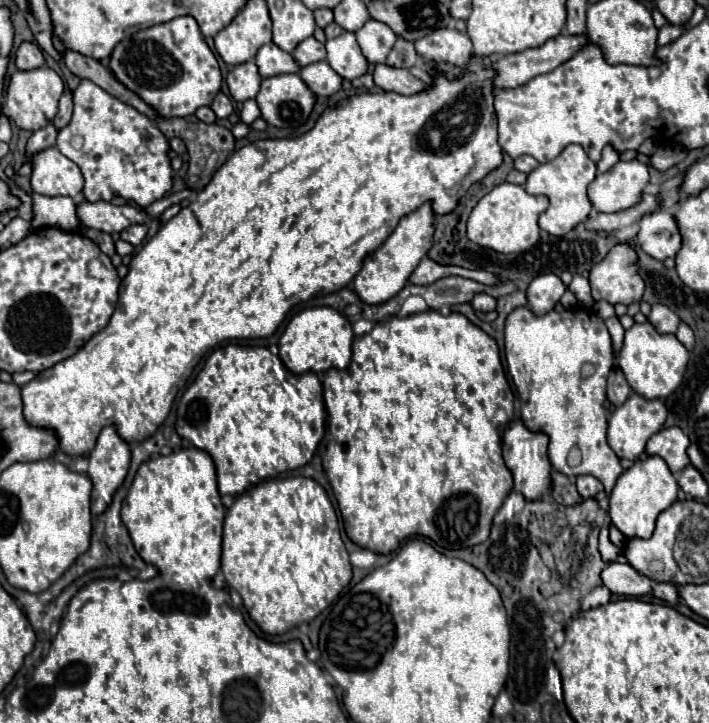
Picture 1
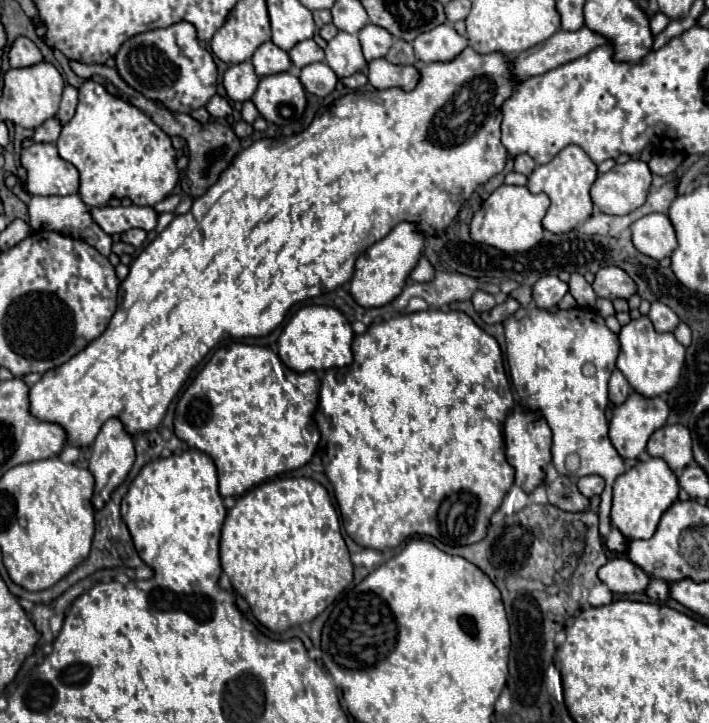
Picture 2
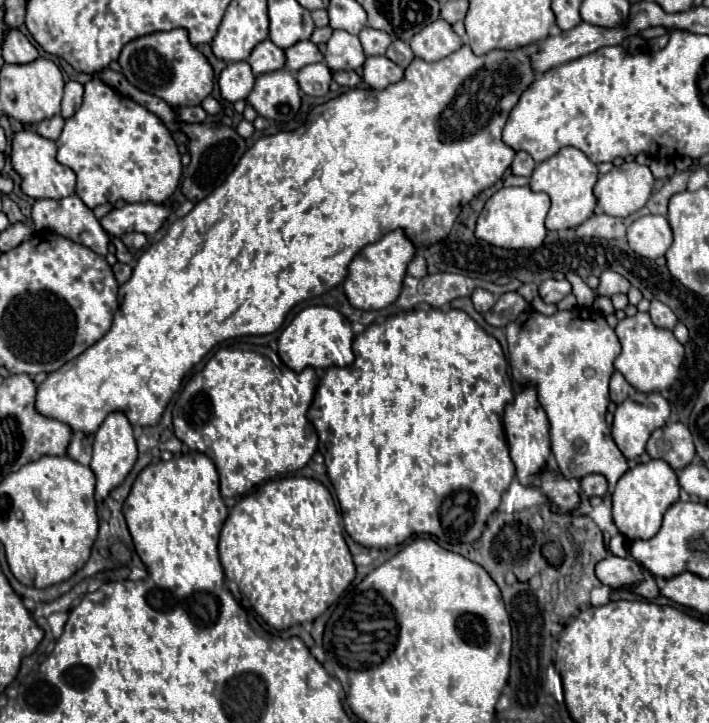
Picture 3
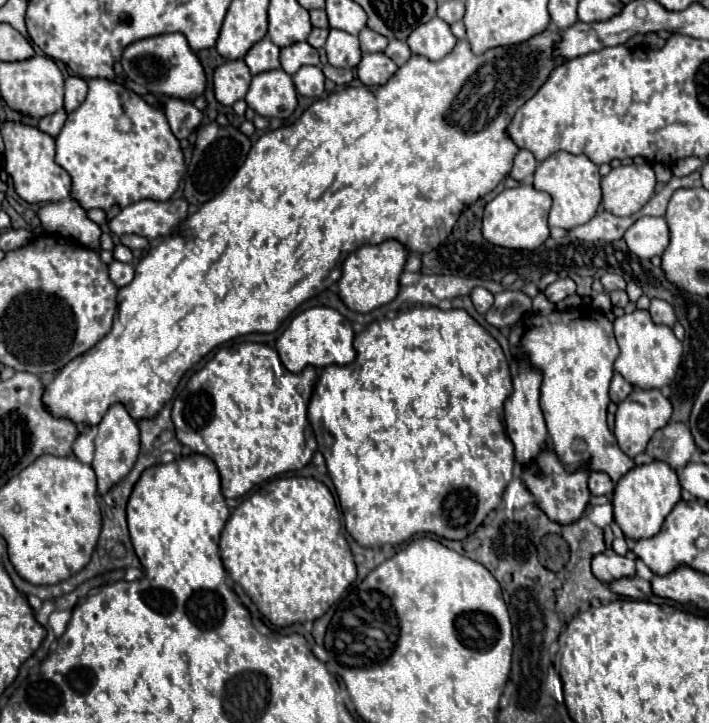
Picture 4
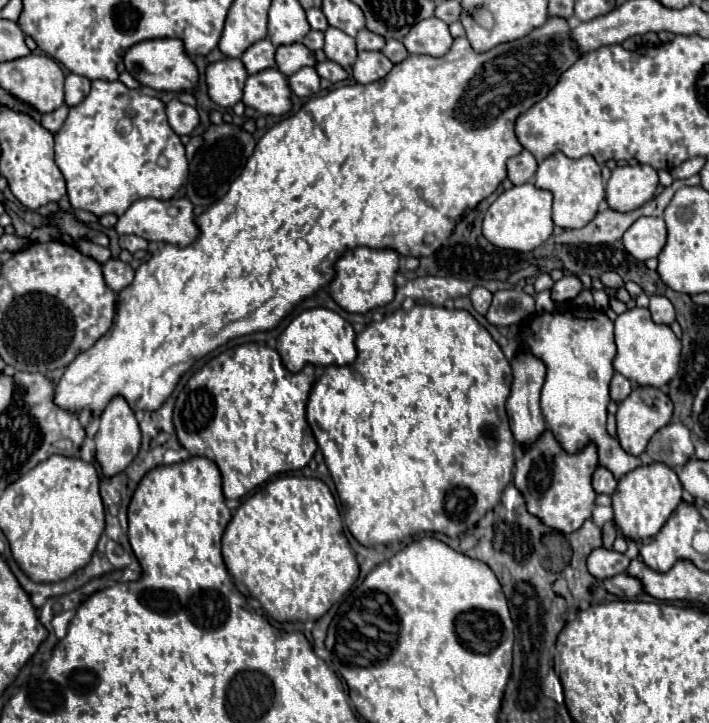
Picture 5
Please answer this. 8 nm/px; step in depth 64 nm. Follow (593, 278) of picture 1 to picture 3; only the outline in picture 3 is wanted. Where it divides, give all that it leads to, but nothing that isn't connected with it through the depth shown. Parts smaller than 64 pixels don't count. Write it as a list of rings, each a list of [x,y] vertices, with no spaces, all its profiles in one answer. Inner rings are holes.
[[[604,272],[600,276],[600,288],[598,288],[598,294],[602,296],[612,296],[612,294],[618,294],[618,292],[628,292],[630,284],[628,280],[624,280],[624,276],[616,274],[616,272]]]

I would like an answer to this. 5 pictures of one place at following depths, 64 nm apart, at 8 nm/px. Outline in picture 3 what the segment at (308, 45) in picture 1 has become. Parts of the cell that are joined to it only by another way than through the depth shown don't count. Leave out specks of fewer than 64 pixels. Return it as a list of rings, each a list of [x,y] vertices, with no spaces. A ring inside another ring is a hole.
[[[310,40],[296,42],[284,54],[286,54],[286,68],[292,72],[298,72],[302,66],[308,66],[308,64],[322,62],[322,54],[320,54],[318,46],[312,44]]]

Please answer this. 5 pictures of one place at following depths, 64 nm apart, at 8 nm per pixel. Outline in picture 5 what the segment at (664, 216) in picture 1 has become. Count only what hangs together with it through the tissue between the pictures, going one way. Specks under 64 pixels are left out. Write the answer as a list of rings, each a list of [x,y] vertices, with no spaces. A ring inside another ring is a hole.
[[[642,216],[622,236],[624,248],[636,260],[656,258],[666,244],[666,226],[662,218]]]

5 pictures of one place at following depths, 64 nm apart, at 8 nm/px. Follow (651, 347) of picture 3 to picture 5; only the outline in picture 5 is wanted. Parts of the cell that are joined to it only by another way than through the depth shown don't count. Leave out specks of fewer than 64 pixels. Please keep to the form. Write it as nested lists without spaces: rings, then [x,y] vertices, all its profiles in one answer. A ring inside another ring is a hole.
[[[632,308],[620,314],[614,322],[614,338],[616,338],[616,356],[614,370],[626,376],[630,382],[638,386],[664,386],[668,384],[680,364],[680,340],[674,336],[670,326],[656,324],[650,316],[648,308]]]

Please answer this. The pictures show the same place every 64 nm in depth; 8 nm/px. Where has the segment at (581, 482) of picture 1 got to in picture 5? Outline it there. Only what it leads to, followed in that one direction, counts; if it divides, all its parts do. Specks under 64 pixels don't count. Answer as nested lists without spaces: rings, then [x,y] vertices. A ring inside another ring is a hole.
[[[600,466],[600,468],[596,468],[596,472],[594,472],[592,486],[594,486],[594,490],[596,490],[598,494],[612,494],[614,490],[616,490],[616,478],[614,478],[614,474],[612,474],[608,468]]]

